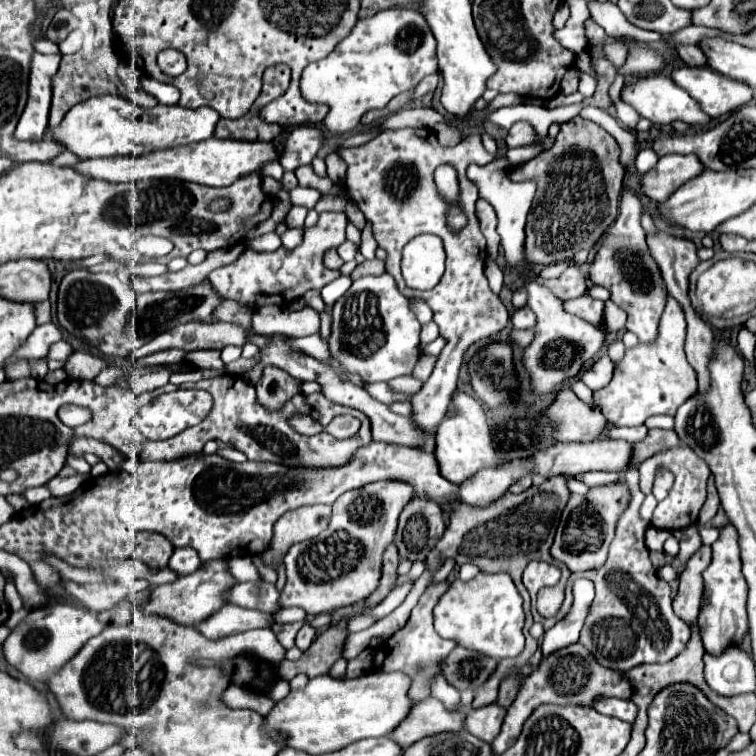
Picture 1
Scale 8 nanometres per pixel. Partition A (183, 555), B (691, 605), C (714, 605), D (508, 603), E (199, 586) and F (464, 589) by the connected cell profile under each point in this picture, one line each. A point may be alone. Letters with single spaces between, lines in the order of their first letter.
A
B
C
D F
E

